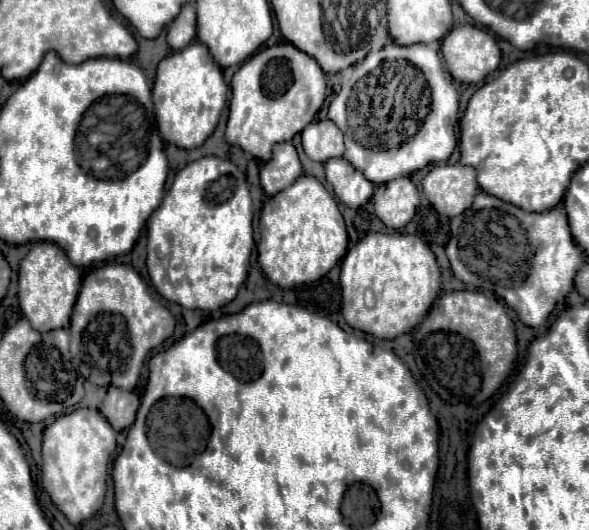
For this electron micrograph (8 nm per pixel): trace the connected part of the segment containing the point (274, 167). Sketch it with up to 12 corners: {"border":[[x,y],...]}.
{"border":[[292,142],[274,146],[260,170],[268,196],[278,194],[302,174]]}

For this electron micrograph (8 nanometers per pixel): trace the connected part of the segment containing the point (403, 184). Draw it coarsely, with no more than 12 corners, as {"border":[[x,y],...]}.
{"border":[[408,176],[374,188],[386,228],[404,228],[420,204]]}

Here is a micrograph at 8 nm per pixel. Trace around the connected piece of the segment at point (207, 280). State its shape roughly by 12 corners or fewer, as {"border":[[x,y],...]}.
{"border":[[234,162],[186,164],[148,220],[150,280],[218,310],[248,276]]}

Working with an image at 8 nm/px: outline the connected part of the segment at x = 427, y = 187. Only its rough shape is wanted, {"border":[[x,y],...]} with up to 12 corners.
{"border":[[434,166],[422,188],[436,212],[454,218],[478,194],[476,170]]}

